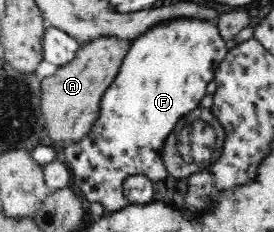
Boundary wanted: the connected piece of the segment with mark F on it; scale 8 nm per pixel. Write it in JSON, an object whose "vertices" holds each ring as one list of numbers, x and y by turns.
{"vertices":[[196,17,156,23,156,27,150,27,150,31,144,31,144,35,138,35,132,41,118,75,100,101,100,113,92,129,80,141,66,145,61,152,61,158,74,173,72,186,83,199,90,203,98,201,108,213,113,213,129,205,123,188,127,177,143,175,156,182,168,176,162,164,164,140,185,113,199,107,198,103,207,94,206,85,214,79,215,71,227,53,217,20,206,21]]}

